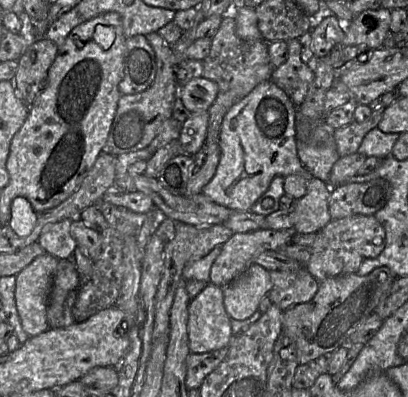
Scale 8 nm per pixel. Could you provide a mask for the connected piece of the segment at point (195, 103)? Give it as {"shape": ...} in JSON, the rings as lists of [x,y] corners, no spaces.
{"shape":[[[204,77],[193,78],[179,88],[178,97],[191,112],[208,111],[219,93],[218,84]]]}

